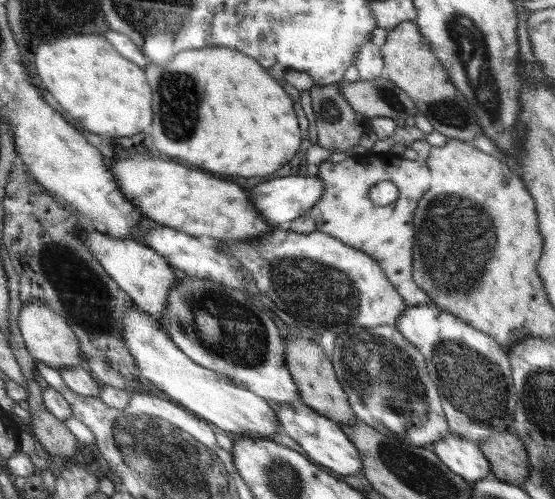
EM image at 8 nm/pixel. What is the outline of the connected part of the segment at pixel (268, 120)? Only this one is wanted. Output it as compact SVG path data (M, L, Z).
M200 48L178 52L170 64L144 68L154 100L152 140L154 146L172 158L184 158L192 166L214 174L264 176L282 168L298 152L302 142L301 128L294 104L284 88L254 58L234 48Z

